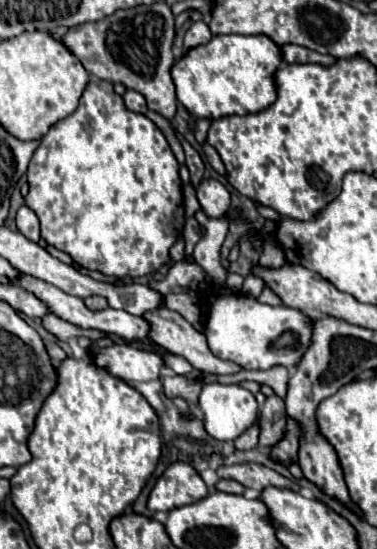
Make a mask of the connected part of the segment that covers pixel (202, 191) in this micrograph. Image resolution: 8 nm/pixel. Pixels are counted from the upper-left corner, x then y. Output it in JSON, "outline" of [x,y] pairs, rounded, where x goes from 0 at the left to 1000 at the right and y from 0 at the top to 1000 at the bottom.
{"outline":[[[538,328],[523,339],[523,364],[549,397],[597,397],[613,379],[607,346],[581,328]]]}

